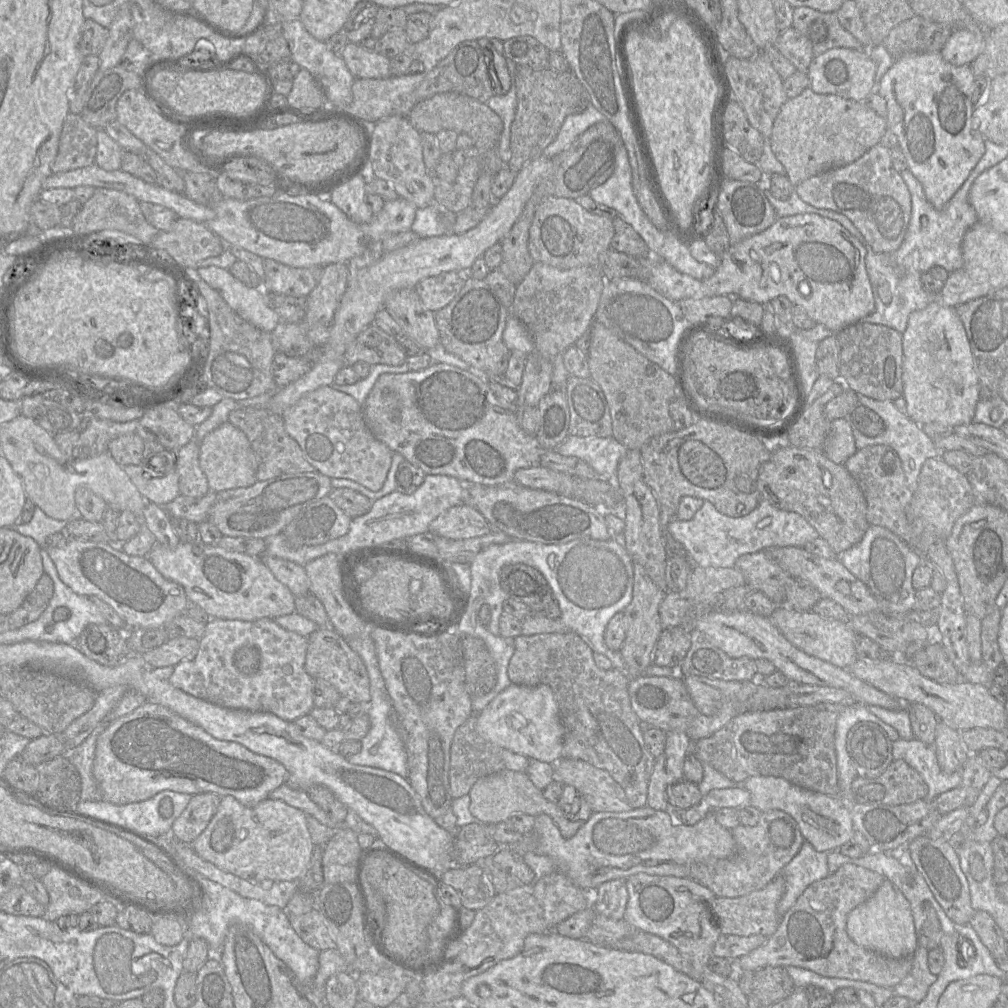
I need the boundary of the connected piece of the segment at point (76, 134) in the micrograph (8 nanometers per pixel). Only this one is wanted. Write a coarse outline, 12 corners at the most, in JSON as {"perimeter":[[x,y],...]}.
{"perimeter":[[80,114],[63,123],[51,172],[95,163],[97,131]]}

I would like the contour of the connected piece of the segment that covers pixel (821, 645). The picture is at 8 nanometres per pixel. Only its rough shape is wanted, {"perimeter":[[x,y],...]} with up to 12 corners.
{"perimeter":[[779,606],[768,618],[792,645],[842,669],[858,659],[850,623]]}

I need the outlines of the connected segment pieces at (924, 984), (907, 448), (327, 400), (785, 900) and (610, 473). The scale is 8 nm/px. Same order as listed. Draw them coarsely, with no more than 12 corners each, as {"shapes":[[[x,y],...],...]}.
{"shapes":[[[926,948],[912,955],[910,973],[893,996],[913,1003],[925,998],[937,976],[929,970]],[[863,394],[884,431],[866,436],[852,427],[857,449],[887,445],[901,460],[913,493],[925,461],[942,451],[893,401]],[[331,386],[282,415],[329,478],[380,490],[392,452],[362,406]],[[805,841],[782,869],[782,917],[813,882],[829,876],[826,852]],[[568,435],[560,455],[587,462],[598,479],[613,482],[627,450],[612,435]]]}

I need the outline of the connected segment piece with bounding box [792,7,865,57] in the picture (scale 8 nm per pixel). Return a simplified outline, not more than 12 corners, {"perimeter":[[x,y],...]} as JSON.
{"perimeter":[[796,7],[792,26],[814,57],[832,48],[865,49],[834,12]]}

